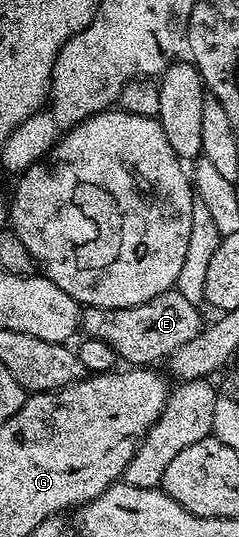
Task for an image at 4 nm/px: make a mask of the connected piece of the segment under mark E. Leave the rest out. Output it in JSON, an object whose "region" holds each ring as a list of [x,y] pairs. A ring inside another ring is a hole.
{"region":[[[171,289],[131,307],[88,307],[80,311],[80,331],[87,339],[104,341],[126,365],[154,365],[202,332],[204,318],[188,297]]]}

